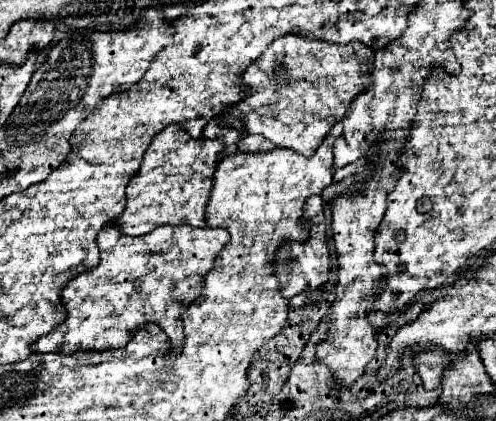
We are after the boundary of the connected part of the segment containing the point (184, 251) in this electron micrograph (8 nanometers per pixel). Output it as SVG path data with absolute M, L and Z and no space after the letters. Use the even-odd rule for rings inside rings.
M113 222L105 224L101 234L97 234L97 246L101 250L99 266L67 282L61 296L67 308L67 320L51 334L41 336L33 344L33 350L73 354L121 348L147 322L159 324L171 342L181 346L181 312L185 300L201 296L203 276L213 268L217 254L227 242L229 232L221 226L159 226L151 234L133 238L123 234Z

